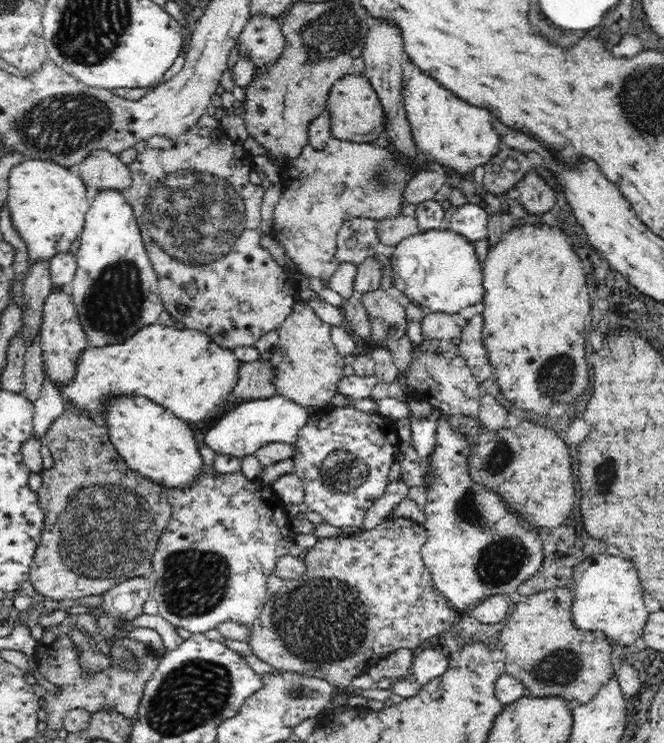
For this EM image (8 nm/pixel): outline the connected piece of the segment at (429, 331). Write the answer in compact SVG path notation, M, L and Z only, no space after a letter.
M426 312L420 322L419 333L422 333L424 339L452 339L461 336L468 322L460 313Z

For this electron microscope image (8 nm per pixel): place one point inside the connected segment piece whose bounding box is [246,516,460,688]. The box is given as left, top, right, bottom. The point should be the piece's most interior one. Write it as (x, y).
(365, 595)

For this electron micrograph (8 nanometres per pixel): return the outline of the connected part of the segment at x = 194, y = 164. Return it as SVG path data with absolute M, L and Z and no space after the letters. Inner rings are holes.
M206 114L178 138L148 139L144 152L137 154L129 170L131 183L123 195L134 211L146 254L158 277L163 308L173 320L204 331L218 346L227 349L252 346L266 332L280 328L297 300L296 285L262 246L266 235L261 230L260 208L265 190L248 179L253 157L243 145L223 132L218 119ZM180 307L188 307L188 314L179 312Z

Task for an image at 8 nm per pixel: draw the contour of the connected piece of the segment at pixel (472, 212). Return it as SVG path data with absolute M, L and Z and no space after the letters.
M467 202L450 216L449 230L464 236L470 242L480 241L488 236L489 217L484 208Z

